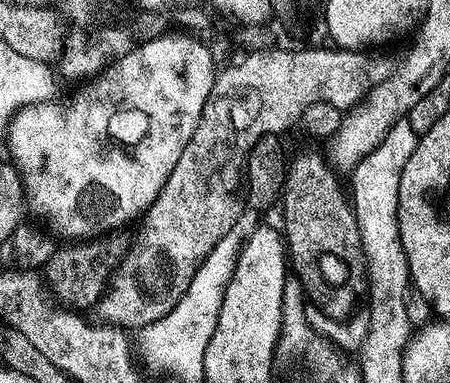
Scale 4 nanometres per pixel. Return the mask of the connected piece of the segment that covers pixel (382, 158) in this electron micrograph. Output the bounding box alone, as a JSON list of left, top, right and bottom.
[351,118,419,244]

